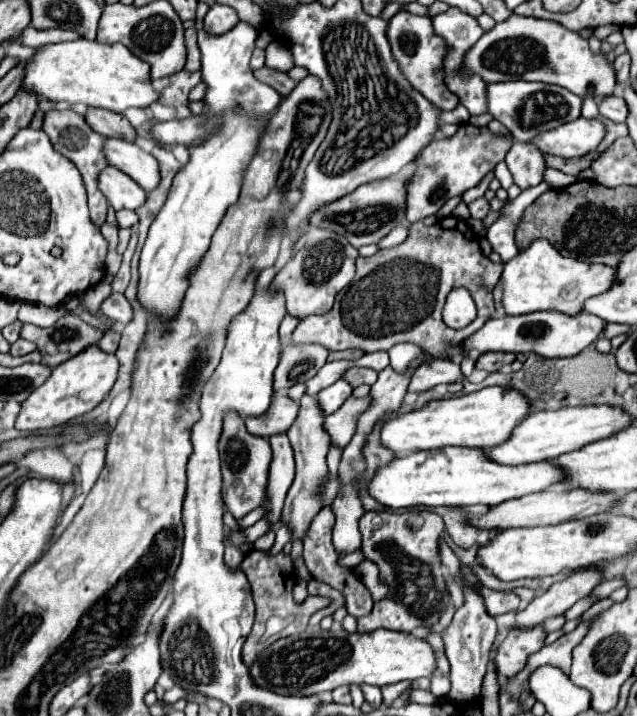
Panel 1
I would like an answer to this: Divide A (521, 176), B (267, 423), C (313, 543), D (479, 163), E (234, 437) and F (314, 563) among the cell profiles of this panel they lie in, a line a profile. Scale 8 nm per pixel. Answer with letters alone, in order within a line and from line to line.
A
B
C F
D
E

